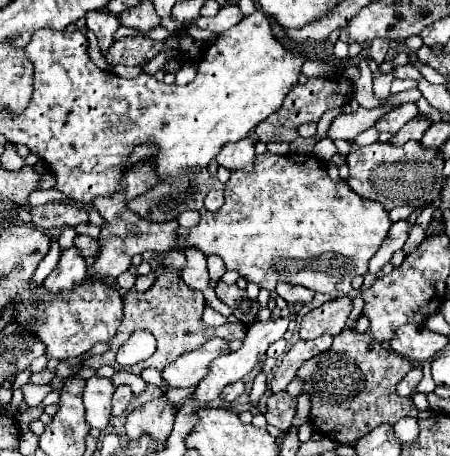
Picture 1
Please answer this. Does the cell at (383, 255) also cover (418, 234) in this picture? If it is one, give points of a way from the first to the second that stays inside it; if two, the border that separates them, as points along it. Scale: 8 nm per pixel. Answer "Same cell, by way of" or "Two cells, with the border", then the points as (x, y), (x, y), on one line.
Two cells, with the border (402, 249), (405, 246), (406, 240), (408, 239), (408, 236), (410, 235), (410, 230), (413, 228), (413, 226)

